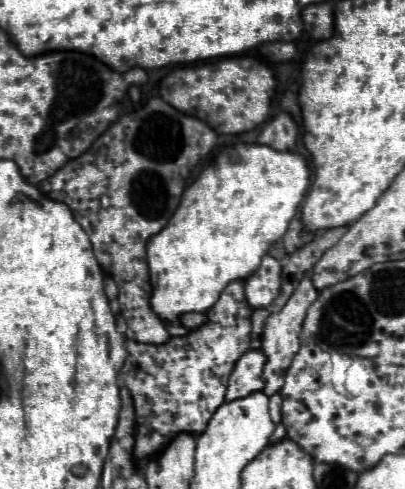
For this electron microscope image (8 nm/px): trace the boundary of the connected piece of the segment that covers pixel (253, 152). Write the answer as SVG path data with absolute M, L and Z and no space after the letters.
M234 144L224 148L214 164L204 168L194 184L190 184L174 216L162 232L158 232L146 244L152 298L150 304L162 320L180 324L180 316L186 312L206 312L222 290L240 278L248 278L262 262L268 248L280 240L290 220L296 216L298 204L310 186L310 168L302 154L280 152L266 144Z

